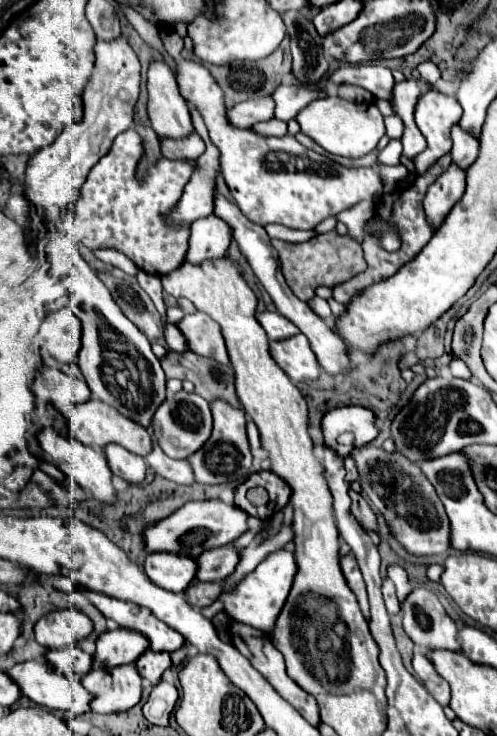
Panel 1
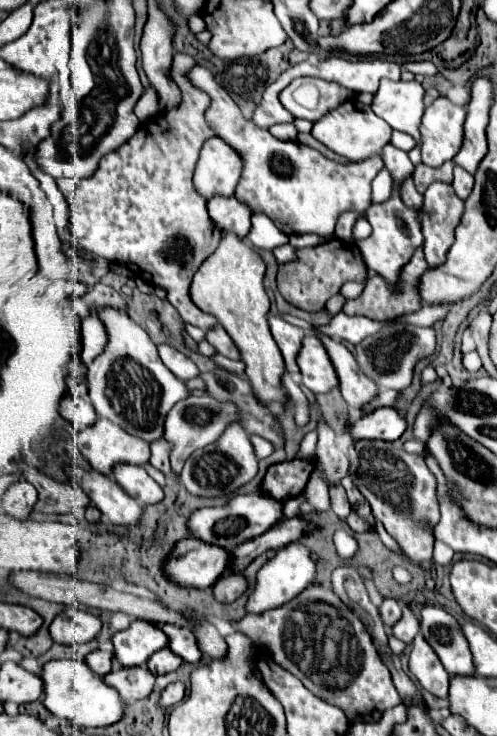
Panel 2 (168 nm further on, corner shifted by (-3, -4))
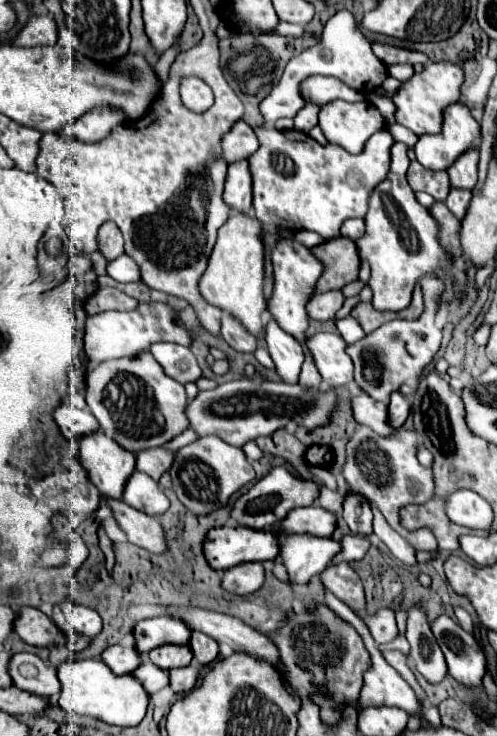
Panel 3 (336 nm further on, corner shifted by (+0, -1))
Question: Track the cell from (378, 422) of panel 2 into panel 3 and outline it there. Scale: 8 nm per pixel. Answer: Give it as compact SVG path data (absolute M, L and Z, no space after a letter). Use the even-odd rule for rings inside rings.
M394 391L394 395L390 397L390 419L394 419L394 427L402 427L408 413L410 413L410 403L408 399L400 393L400 391Z

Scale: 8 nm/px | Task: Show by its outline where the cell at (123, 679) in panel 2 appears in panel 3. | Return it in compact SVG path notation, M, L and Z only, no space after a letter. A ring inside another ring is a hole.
M142 657L142 667L138 667L138 671L134 671L134 675L138 675L142 685L150 693L156 693L156 691L164 689L170 683L168 671L164 671L160 667L154 667L154 663L150 663L148 657Z

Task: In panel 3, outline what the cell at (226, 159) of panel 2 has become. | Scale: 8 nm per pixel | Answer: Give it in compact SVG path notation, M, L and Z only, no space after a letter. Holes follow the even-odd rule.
M242 119L222 137L222 153L228 163L234 163L234 159L248 159L256 149L258 137L254 129Z

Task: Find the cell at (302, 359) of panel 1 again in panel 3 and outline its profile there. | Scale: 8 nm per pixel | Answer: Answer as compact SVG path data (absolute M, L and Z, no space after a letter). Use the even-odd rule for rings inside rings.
M316 333L308 339L322 381L328 387L342 387L354 379L354 365L346 353L348 343L336 333Z

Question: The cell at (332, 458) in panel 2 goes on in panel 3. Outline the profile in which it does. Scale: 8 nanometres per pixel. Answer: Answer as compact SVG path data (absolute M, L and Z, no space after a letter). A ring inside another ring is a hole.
M278 239L274 249L270 251L270 261L274 267L274 291L268 299L268 311L286 333L290 333L294 339L300 341L300 345L304 349L306 361L302 365L300 383L302 385L320 385L318 369L310 355L310 349L306 347L306 329L308 329L308 321L310 321L306 305L314 297L314 285L320 279L320 275L324 273L324 265L316 259L316 255L306 245L294 241L294 239Z

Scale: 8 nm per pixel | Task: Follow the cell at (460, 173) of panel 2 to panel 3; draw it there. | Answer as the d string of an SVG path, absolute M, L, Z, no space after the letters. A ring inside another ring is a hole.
M452 189L450 195L448 195L448 199L444 201L446 207L456 215L458 221L464 219L466 209L468 209L468 205L470 205L470 197L472 197L470 191L454 191L454 189Z

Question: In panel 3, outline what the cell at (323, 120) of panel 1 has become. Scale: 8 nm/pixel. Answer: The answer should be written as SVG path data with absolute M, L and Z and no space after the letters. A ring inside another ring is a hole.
M332 101L322 107L318 125L330 143L346 147L350 153L360 153L370 135L374 135L378 127L384 127L384 119L380 111L366 101Z

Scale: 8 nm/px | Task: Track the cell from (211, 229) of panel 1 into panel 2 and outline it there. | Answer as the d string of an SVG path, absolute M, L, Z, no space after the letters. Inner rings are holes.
M213 198L207 202L207 210L209 210L209 218L213 222L213 226L217 226L217 230L225 232L235 232L239 238L245 238L249 234L251 228L251 210L237 202L237 198Z

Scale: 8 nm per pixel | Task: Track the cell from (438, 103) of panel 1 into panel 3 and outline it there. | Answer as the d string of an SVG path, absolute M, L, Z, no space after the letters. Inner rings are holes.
M454 103L446 109L442 133L424 135L414 145L416 159L430 171L446 171L462 151L466 153L476 145L480 137L480 125L470 115L464 103Z

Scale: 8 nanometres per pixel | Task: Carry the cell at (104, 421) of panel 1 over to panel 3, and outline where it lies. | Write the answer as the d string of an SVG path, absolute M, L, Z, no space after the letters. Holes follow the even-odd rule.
M96 431L80 439L80 463L104 499L120 499L128 477L134 473L136 455L122 451L118 443Z

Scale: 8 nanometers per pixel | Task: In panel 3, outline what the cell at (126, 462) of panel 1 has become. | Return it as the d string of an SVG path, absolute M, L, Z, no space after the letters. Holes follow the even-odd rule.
M134 471L130 477L130 483L126 483L126 491L122 495L122 501L146 515L162 515L168 509L168 497L158 487L158 483L140 471Z

